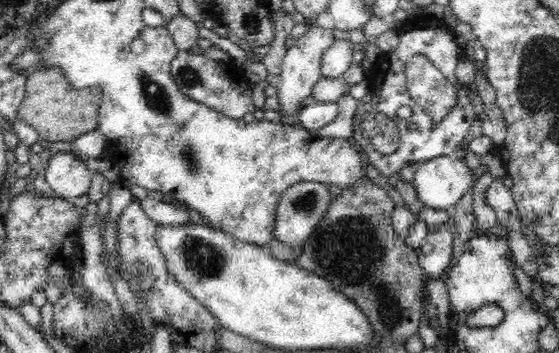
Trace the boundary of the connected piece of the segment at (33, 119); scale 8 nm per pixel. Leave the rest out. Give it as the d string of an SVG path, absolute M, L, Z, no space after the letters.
M59 69L35 70L27 77L25 95L17 109L17 116L19 121L27 123L47 141L75 141L84 133L96 129L101 95L103 92L99 86L76 90Z

